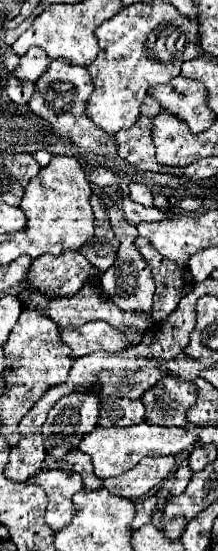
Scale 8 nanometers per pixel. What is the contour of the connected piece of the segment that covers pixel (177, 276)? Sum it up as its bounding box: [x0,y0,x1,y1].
[135,237,195,323]

